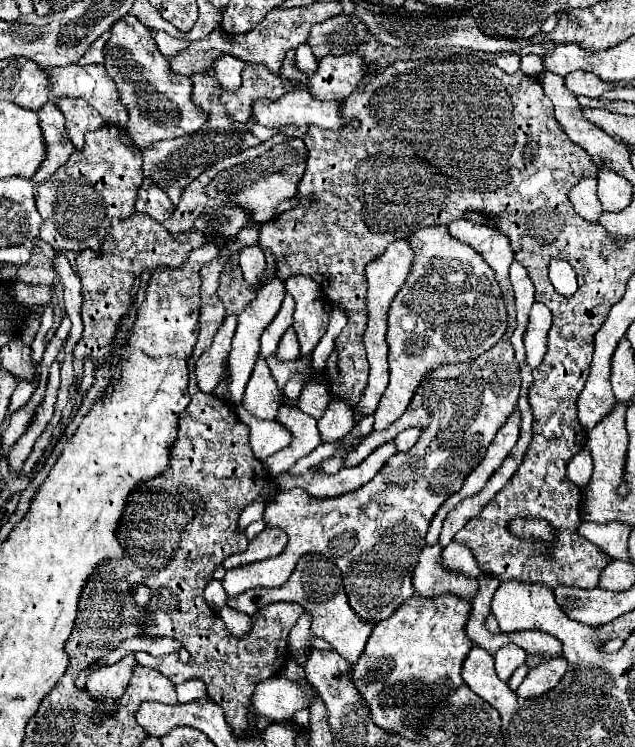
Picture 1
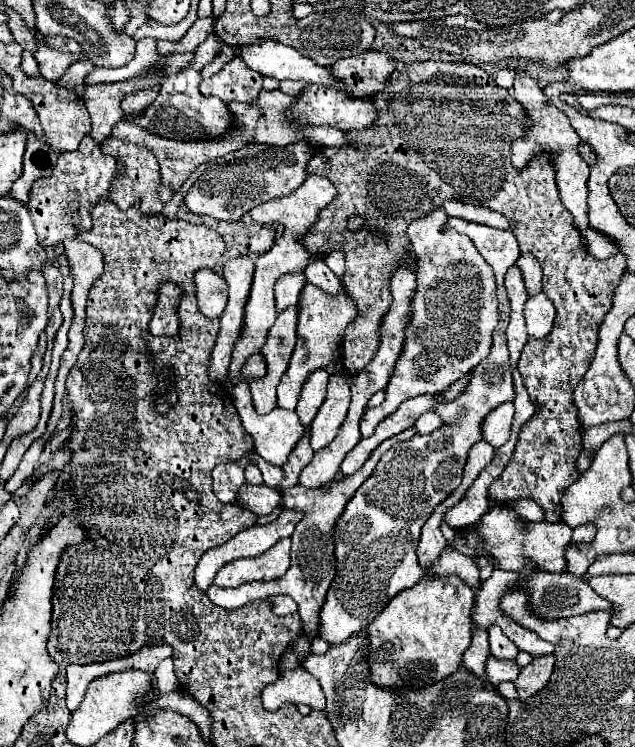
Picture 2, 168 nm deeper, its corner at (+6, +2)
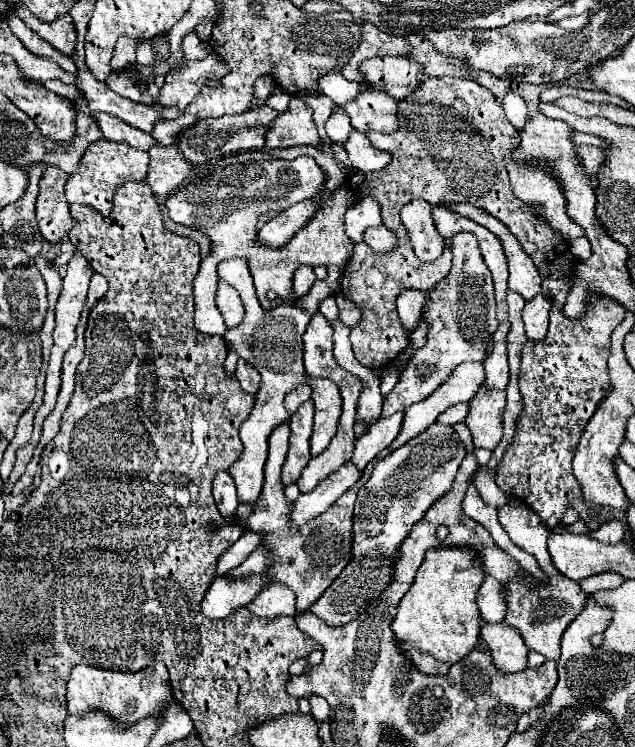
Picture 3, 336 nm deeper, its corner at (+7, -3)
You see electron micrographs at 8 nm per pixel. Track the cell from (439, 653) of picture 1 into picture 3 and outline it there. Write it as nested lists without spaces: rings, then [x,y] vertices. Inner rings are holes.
[[[440,547],[440,549],[430,549],[426,553],[426,559],[418,569],[412,587],[400,599],[400,603],[396,607],[396,617],[390,623],[396,645],[402,647],[402,653],[412,661],[412,665],[416,665],[416,669],[420,673],[446,675],[452,665],[462,661],[478,645],[482,619],[480,619],[480,611],[476,607],[476,593],[478,593],[482,579],[484,579],[484,571],[480,569],[476,553],[472,549]]]

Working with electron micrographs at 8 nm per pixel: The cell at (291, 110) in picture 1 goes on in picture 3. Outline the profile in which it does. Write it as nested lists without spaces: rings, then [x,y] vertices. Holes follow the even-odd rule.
[[[378,89],[360,91],[358,97],[342,105],[342,109],[350,117],[350,125],[360,133],[394,133],[398,127],[396,101]]]

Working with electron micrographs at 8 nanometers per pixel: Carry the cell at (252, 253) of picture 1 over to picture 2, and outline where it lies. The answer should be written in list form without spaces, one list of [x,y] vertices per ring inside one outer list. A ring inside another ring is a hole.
[[[263,226],[263,228],[251,238],[249,250],[251,250],[253,254],[263,254],[263,252],[271,250],[273,242],[275,242],[275,230],[273,230],[271,226]]]

